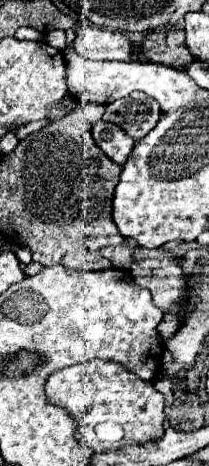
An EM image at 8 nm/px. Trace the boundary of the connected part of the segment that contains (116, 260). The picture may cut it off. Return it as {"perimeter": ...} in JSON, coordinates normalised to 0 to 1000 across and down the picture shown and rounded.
{"perimeter":[[[598,513],[589,526],[493,530],[493,534],[483,534],[483,547],[493,547],[502,556],[522,556],[541,573],[560,573],[560,577],[617,577],[617,569],[627,569],[627,560],[636,560],[627,547],[636,547],[636,539],[646,539],[656,530],[665,530],[656,521],[636,521],[627,513]]]}

